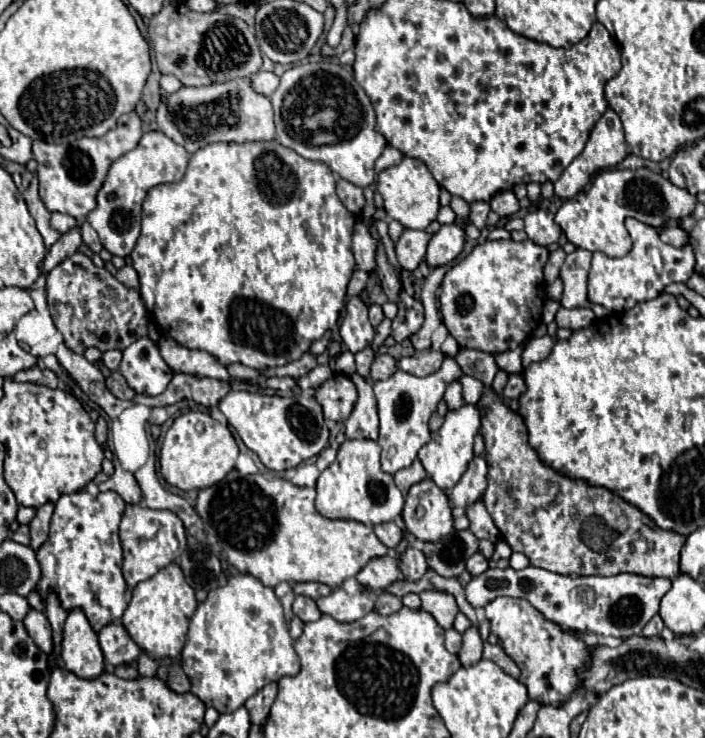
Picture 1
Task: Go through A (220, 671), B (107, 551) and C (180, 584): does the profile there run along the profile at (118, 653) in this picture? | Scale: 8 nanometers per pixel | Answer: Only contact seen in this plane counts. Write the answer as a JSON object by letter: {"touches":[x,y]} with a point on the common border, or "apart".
{"A":"apart","B":{"touches":[107,623]},"C":{"touches":[130,636]}}

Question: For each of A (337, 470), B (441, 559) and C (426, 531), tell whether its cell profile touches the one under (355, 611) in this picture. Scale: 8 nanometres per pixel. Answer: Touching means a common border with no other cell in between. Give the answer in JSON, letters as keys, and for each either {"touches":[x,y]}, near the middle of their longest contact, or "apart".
{"A":"apart","B":"apart","C":"apart"}

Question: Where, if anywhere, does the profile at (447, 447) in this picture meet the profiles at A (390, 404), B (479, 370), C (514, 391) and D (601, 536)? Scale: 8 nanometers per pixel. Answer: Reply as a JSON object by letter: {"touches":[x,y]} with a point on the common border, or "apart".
{"A":{"touches":[424,444]},"B":"apart","C":"apart","D":{"touches":[479,416]}}

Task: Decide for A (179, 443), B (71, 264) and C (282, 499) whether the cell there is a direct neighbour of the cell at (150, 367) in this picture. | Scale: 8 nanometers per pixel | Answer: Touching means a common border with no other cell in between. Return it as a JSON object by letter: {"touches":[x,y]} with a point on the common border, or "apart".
{"A":"apart","B":{"touches":[133,341]},"C":"apart"}

